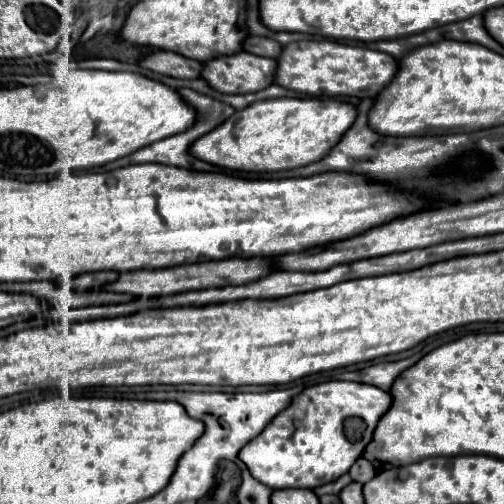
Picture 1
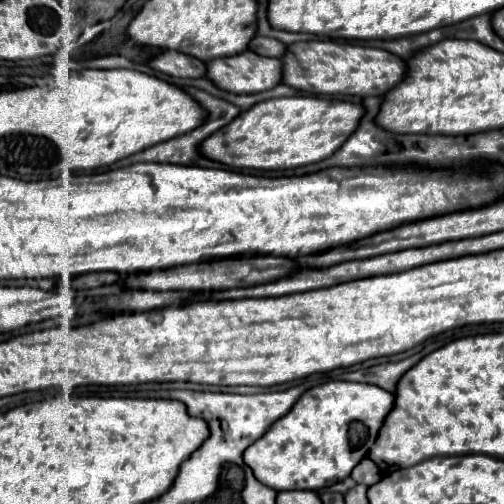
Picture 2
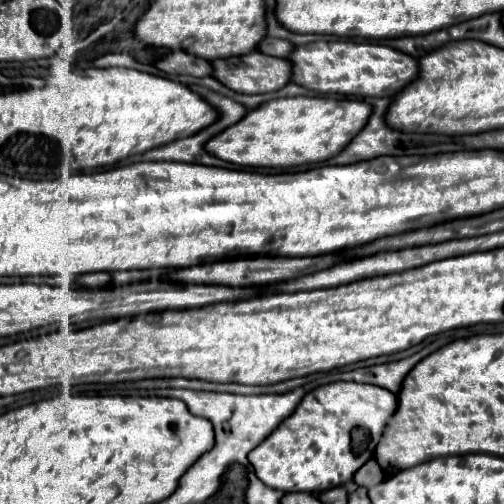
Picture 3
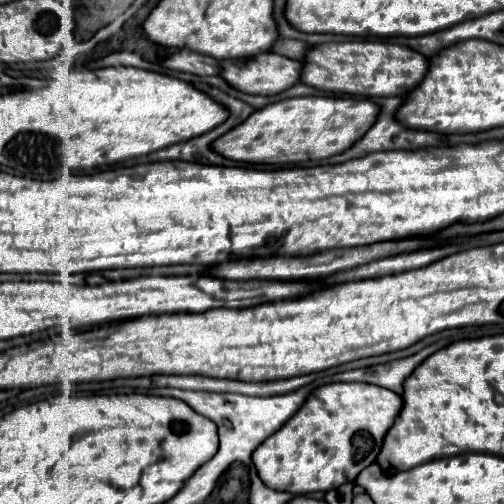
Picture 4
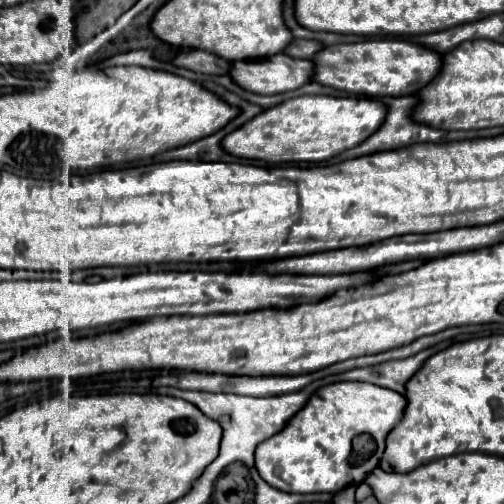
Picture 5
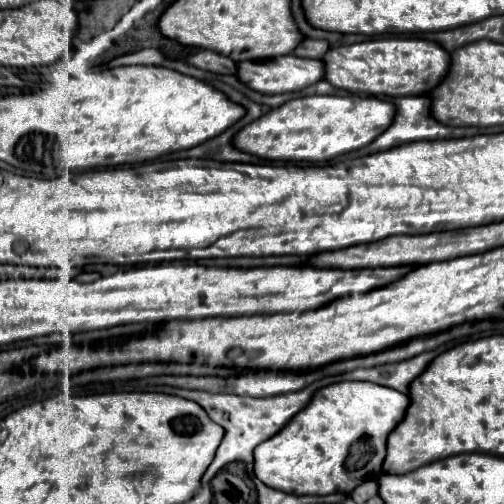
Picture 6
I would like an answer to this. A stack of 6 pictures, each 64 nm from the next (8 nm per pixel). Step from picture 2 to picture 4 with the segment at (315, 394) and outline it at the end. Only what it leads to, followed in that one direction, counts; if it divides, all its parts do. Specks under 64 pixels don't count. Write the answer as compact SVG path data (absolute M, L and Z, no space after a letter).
M336 382L316 388L302 408L276 434L264 440L252 454L262 482L290 494L328 492L354 482L358 474L376 462L382 442L402 410L402 398L392 390Z

